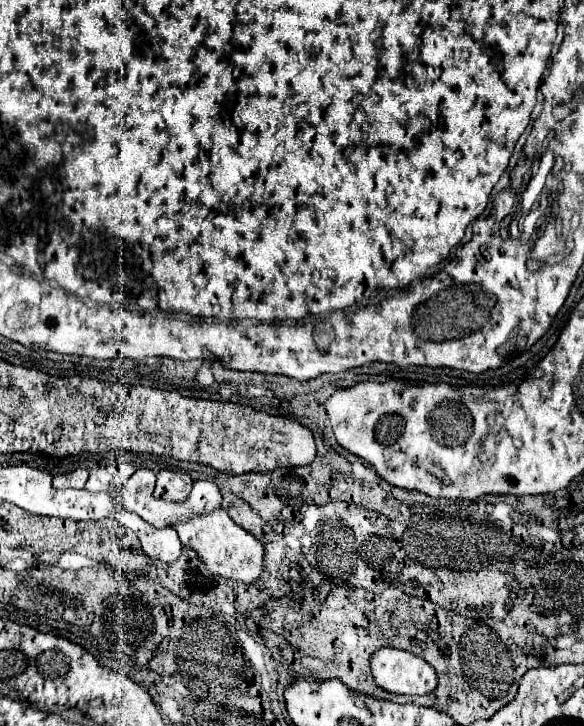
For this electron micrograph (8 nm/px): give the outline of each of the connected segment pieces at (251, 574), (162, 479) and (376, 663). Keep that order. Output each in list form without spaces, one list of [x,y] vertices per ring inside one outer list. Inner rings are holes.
[[[215,509],[203,517],[193,517],[193,521],[177,525],[177,533],[185,547],[191,547],[199,553],[201,561],[211,573],[217,573],[225,579],[235,579],[243,583],[253,583],[261,577],[265,567],[265,549],[249,531],[239,527],[225,509]]]
[[[169,469],[157,471],[157,497],[183,501],[191,485],[193,485],[193,479],[189,473],[179,473],[179,471],[169,471]]]
[[[383,647],[371,657],[371,671],[379,687],[391,693],[425,695],[437,687],[435,669],[419,655]]]

